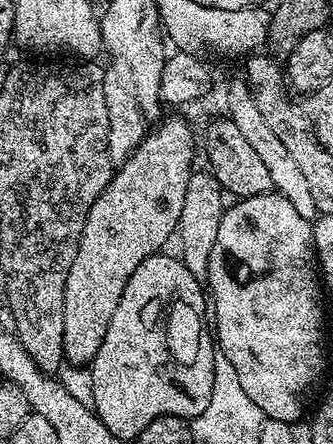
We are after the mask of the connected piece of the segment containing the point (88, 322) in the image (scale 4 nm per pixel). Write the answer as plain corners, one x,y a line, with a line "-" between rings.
169,118
158,121
157,126
146,133
145,138
135,148
135,152
127,161
120,163
116,167
113,179
107,184
100,196
91,204
91,212
87,212
85,217
85,226
81,229
81,239
79,248
75,252
75,260
71,260
71,272
67,272
67,288
65,289
65,299
63,300
63,348
65,349
64,361
73,366
88,367
92,363
93,357
99,352
99,344
103,344
103,336
107,336
107,324
111,324
111,316
115,316
115,308
119,304
119,296
123,296
123,288
127,288
127,280
131,280
131,272
143,264
152,254
160,254
166,249
169,237
178,233
178,222
183,207
183,196
186,195
189,177
194,174
195,165
193,165
193,130
181,118

